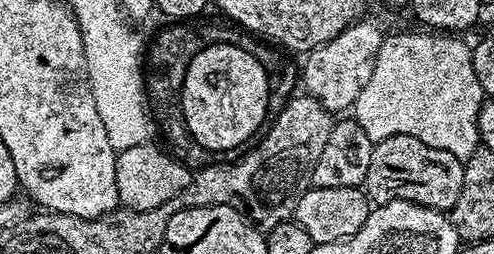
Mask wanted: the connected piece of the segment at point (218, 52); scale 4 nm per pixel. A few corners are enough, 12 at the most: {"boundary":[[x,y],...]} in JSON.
{"boundary":[[204,45],[181,86],[203,151],[264,128],[268,70],[250,48]]}

